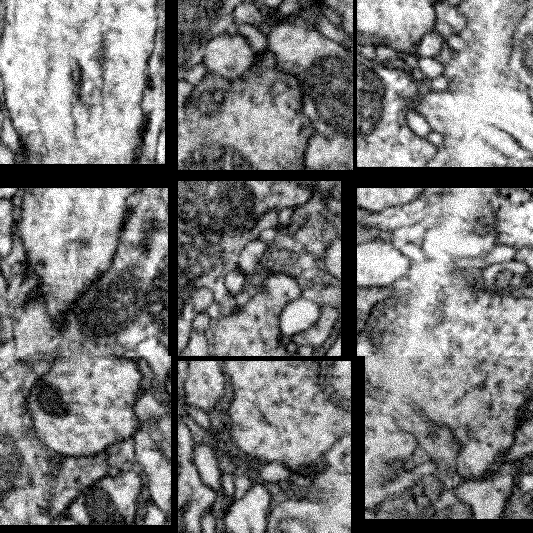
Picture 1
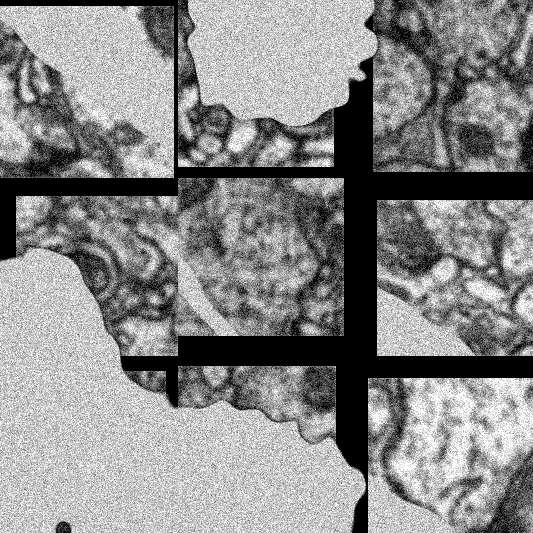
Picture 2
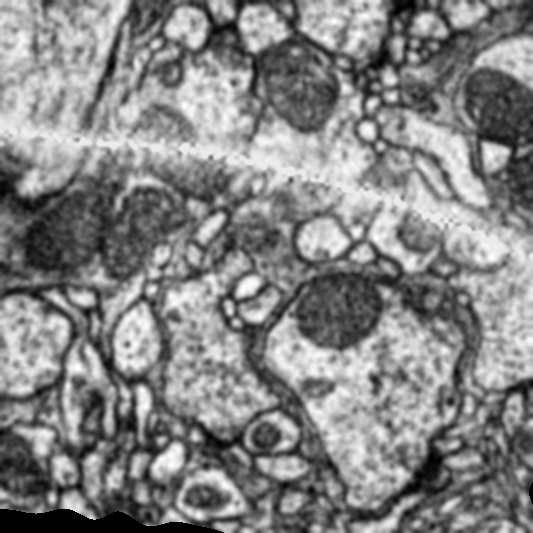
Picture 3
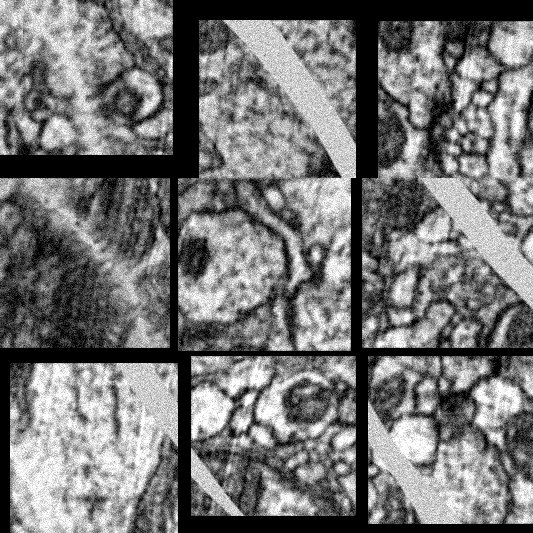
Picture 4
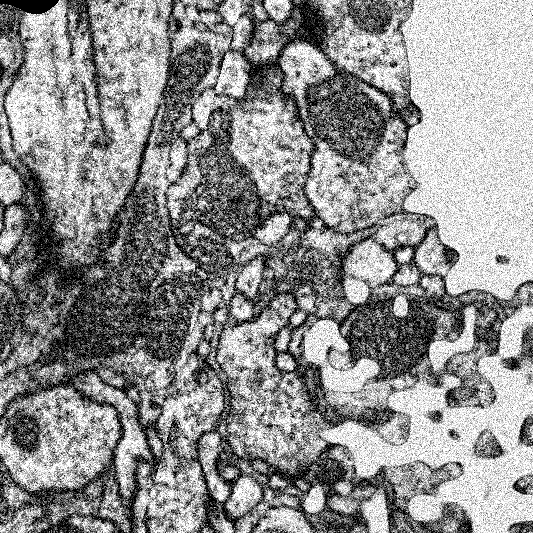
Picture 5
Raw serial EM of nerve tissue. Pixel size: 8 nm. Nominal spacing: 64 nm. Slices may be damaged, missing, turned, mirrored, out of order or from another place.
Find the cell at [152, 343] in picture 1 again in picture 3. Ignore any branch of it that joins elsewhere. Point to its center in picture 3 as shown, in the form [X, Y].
[85, 299]

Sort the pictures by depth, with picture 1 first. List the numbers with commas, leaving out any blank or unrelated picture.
1, 3, 5, 4, 2

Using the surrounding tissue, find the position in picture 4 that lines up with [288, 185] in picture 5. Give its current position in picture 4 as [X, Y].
[484, 517]

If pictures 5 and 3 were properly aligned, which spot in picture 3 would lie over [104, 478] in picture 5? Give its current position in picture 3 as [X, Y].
[50, 387]

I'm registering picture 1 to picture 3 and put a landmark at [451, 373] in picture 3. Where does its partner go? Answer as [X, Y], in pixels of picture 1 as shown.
[532, 352]

